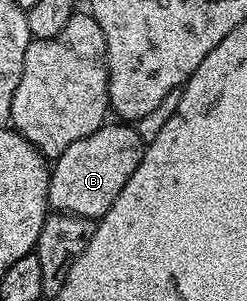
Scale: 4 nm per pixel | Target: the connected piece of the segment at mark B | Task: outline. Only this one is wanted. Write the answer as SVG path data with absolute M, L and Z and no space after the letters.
M126 122L103 124L88 134L88 138L72 142L72 146L68 146L68 150L53 161L48 186L49 207L55 212L71 212L97 221L112 206L112 202L116 202L120 190L124 190L145 153L146 144L137 127Z

